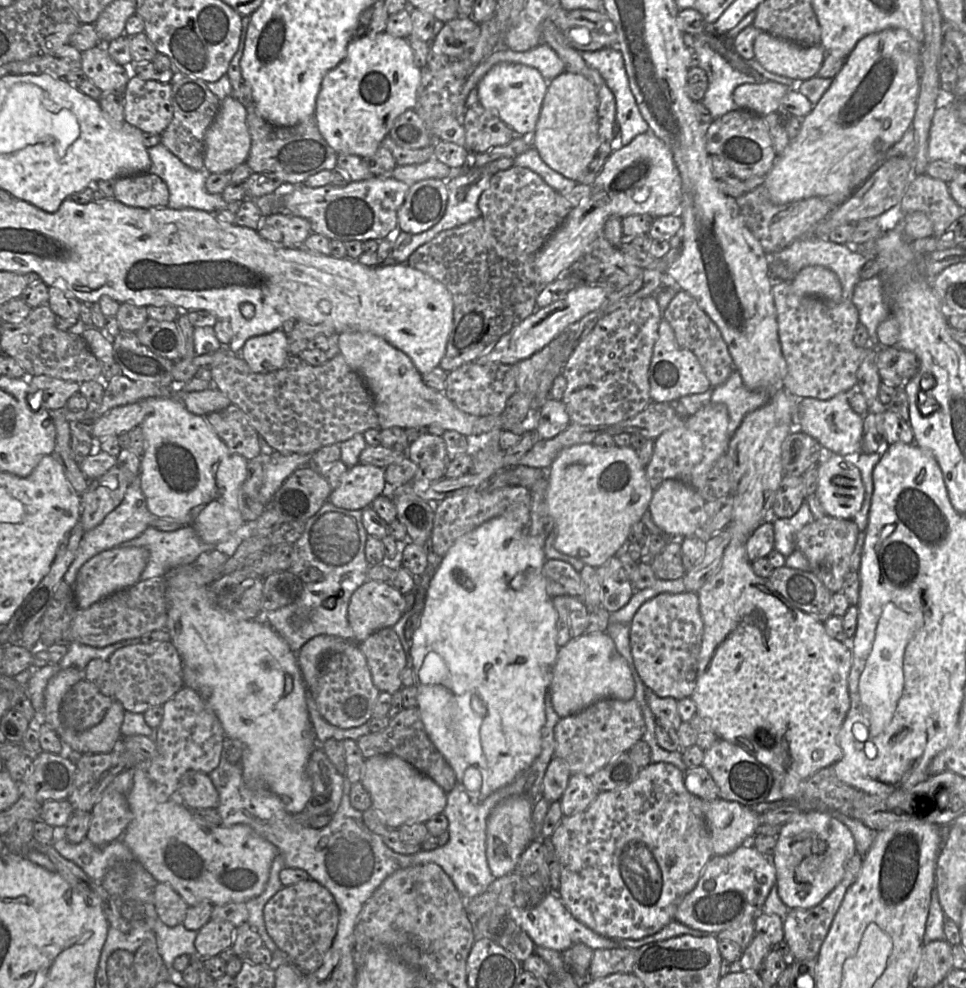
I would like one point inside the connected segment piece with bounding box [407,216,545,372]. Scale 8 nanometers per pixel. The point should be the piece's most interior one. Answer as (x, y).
(494, 288)

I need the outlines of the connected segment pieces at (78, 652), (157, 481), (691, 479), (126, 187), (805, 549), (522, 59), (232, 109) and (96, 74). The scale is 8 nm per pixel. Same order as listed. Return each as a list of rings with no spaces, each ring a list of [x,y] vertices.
[[[131,638],[102,648],[92,647],[76,641],[66,642],[68,643],[68,651],[58,664],[60,668],[73,667],[83,672],[90,660],[98,658],[108,661],[111,654],[117,649],[141,642],[139,638]]]
[[[149,397],[140,401],[146,416],[140,424],[145,451],[141,457],[140,481],[149,512],[162,518],[172,518],[192,527],[209,544],[228,540],[245,523],[240,510],[242,486],[247,477],[248,460],[232,453],[208,424],[205,416],[190,413],[174,398]]]
[[[709,402],[682,425],[663,432],[654,440],[651,460],[646,467],[648,482],[653,490],[667,479],[679,480],[701,494],[708,473],[715,462],[727,453],[732,436],[728,430],[729,414],[725,404]]]
[[[148,171],[117,178],[113,198],[131,207],[164,208],[168,207],[169,189],[159,176]]]
[[[825,515],[805,525],[795,537],[796,549],[808,560],[809,571],[832,592],[842,590],[844,580],[850,570],[850,559],[860,530],[854,520]]]
[[[540,43],[528,51],[513,51],[507,47],[499,47],[487,56],[469,75],[456,101],[455,118],[463,119],[466,111],[466,99],[479,81],[498,63],[524,64],[536,68],[548,82],[565,71],[565,65],[556,52],[546,43]]]
[[[232,96],[221,101],[219,111],[204,136],[204,168],[208,172],[227,173],[246,162],[251,147],[246,115],[246,108]]]
[[[104,44],[81,52],[81,69],[100,91],[124,93],[129,81],[124,67],[110,57]]]

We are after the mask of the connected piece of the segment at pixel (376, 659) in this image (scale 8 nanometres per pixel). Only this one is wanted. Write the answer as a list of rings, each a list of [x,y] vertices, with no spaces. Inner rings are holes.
[[[392,627],[375,631],[358,646],[378,690],[390,694],[401,690],[401,672],[407,667],[407,660],[402,643]]]

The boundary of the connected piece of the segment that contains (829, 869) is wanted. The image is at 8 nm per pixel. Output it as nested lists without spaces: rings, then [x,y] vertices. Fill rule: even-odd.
[[[808,811],[782,825],[772,855],[776,887],[789,909],[808,909],[821,903],[842,880],[846,865],[857,852],[850,829],[830,812]]]

